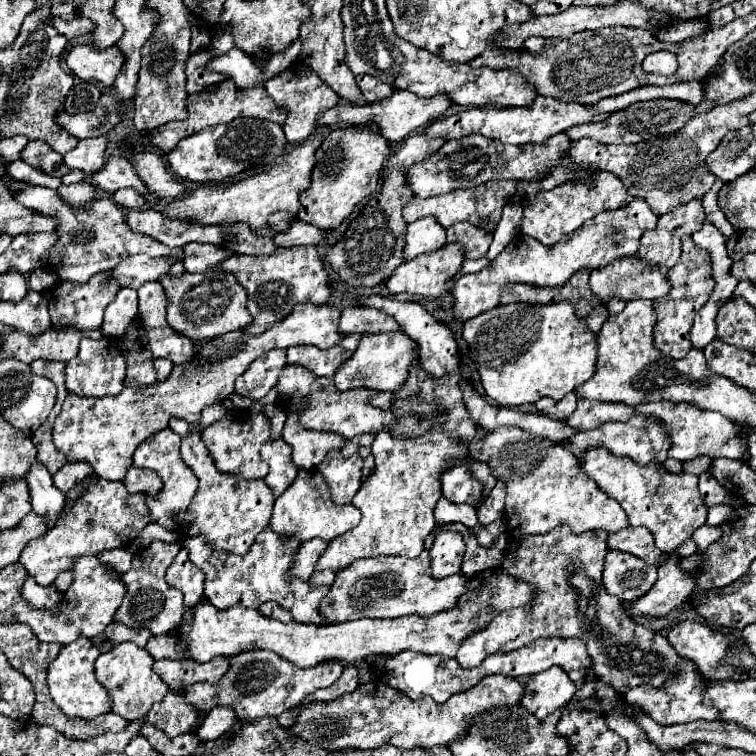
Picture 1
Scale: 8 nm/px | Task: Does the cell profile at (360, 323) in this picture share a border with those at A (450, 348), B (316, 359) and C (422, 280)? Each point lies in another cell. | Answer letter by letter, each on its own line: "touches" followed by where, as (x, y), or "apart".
A: touches (384, 312)
B: touches (353, 333)
C: apart

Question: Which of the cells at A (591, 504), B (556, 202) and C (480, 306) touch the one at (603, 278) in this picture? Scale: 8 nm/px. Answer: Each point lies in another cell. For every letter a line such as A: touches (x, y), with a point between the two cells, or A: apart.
A: apart
B: apart
C: touches (613, 260)

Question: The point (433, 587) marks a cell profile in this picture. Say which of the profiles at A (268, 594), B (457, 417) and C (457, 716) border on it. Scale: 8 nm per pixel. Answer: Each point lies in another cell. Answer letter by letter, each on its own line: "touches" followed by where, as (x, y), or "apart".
A: touches (320, 604)
B: touches (380, 556)
C: apart

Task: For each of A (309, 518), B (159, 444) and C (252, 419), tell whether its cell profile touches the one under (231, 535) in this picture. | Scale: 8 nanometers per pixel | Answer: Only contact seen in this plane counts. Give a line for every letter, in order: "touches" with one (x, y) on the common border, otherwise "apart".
A: touches (271, 511)
B: touches (193, 474)
C: touches (222, 470)

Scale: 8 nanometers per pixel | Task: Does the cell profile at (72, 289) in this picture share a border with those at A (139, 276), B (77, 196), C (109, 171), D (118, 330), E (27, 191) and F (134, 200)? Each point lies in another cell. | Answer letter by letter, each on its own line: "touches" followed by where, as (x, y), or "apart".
A: touches (115, 278)
B: apart
C: apart
D: touches (108, 306)
E: touches (86, 280)
F: apart

